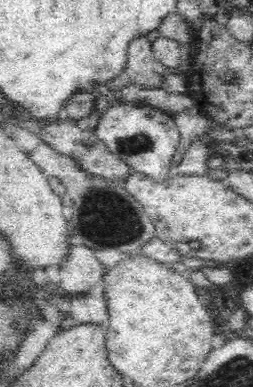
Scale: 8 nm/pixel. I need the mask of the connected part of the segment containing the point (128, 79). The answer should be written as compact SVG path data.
M141 36L129 44L128 52L125 75L119 77L111 89L122 89L125 86L139 86L145 91L162 89L168 69L154 58L152 43Z

